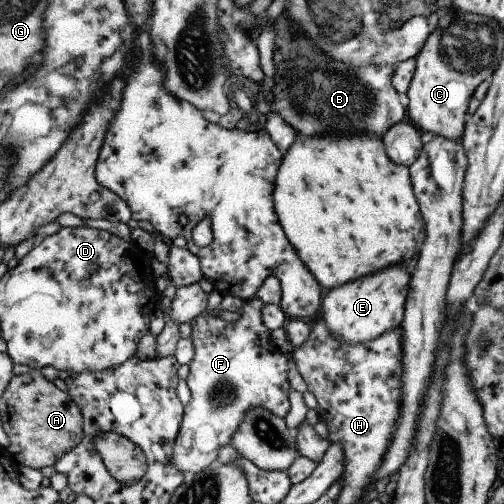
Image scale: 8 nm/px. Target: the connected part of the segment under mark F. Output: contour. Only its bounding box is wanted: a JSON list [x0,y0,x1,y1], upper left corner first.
[175,289,291,474]

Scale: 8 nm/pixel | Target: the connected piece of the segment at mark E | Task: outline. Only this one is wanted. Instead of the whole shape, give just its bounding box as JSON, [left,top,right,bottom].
[321,266,408,344]

